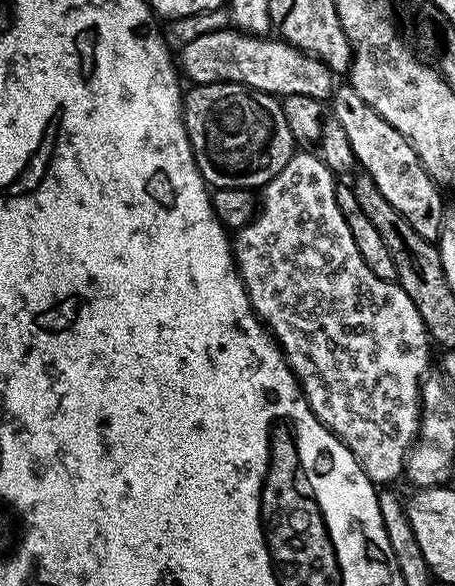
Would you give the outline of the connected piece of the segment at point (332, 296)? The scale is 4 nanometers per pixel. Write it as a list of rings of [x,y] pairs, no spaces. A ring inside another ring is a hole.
[[[306,150],[296,151],[289,162],[285,162],[285,170],[277,174],[261,190],[261,207],[255,213],[255,219],[247,223],[244,228],[238,229],[233,236],[233,251],[235,253],[235,266],[239,269],[239,276],[243,279],[245,290],[249,294],[249,302],[255,315],[259,317],[267,326],[267,331],[275,337],[275,343],[283,350],[283,355],[287,357],[287,365],[293,370],[295,377],[299,379],[299,387],[303,389],[303,397],[309,402],[313,414],[330,430],[341,443],[344,444],[357,458],[361,470],[376,486],[387,486],[404,475],[405,461],[408,452],[411,450],[415,437],[419,435],[419,413],[421,411],[421,401],[423,399],[423,385],[427,372],[427,367],[431,364],[432,341],[423,330],[421,314],[417,314],[417,306],[409,302],[409,294],[397,282],[382,280],[365,266],[365,258],[361,258],[361,250],[357,250],[357,242],[353,242],[353,234],[349,234],[349,222],[345,222],[345,214],[341,214],[341,206],[337,206],[337,176],[321,162],[313,153]],[[270,256],[280,256],[283,265],[280,268],[245,268],[246,264],[259,264],[262,260],[267,260]],[[330,328],[351,328],[351,348],[315,348],[323,340],[323,335]]]

